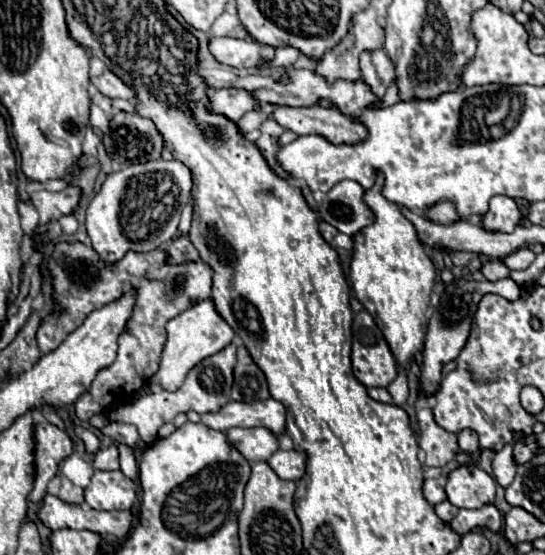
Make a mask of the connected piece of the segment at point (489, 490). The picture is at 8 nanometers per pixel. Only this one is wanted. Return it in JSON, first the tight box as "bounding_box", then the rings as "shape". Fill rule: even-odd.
{"bounding_box":[447,465,495,509],"shape":[[[475,465],[457,467],[447,479],[447,497],[459,509],[481,509],[495,501],[495,481]]]}

